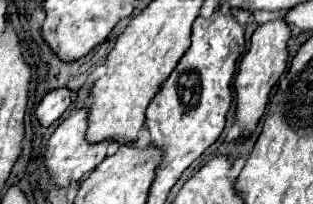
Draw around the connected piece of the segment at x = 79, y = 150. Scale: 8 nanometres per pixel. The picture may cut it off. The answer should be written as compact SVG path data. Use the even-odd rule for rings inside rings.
M87 106L79 110L71 110L71 114L57 126L53 136L47 142L45 150L45 162L49 174L55 178L57 186L69 186L75 180L81 180L85 174L89 174L99 162L103 162L109 154L109 148L115 146L115 140L103 140L99 144L87 144Z

